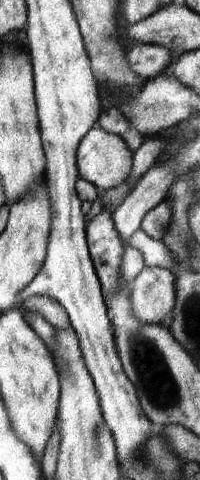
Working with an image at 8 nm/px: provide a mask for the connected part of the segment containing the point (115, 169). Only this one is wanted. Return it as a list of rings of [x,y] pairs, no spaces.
[[[98,125],[92,127],[86,136],[80,140],[76,148],[76,162],[79,176],[87,179],[98,190],[110,190],[123,184],[130,175],[133,165],[133,153],[128,145],[116,133],[109,133]]]

